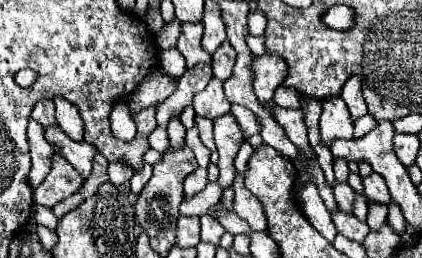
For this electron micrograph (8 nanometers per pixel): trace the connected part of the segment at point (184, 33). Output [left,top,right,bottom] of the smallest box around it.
[178,23,212,67]

